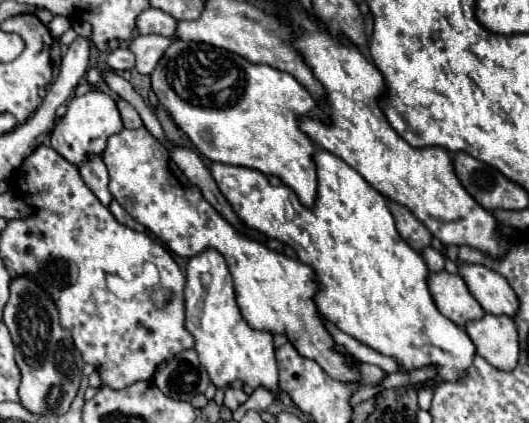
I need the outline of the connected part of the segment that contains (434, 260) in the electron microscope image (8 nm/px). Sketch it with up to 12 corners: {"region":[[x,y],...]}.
{"region":[[431,246],[421,256],[431,272],[443,270],[445,258]]}

